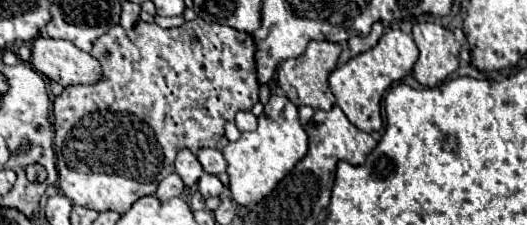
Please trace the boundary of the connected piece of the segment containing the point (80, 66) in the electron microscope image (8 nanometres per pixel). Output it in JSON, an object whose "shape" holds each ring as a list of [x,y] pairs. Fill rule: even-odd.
{"shape":[[[37,37],[33,41],[31,65],[63,87],[93,85],[105,79],[101,73],[101,63],[95,57],[63,39]]]}

